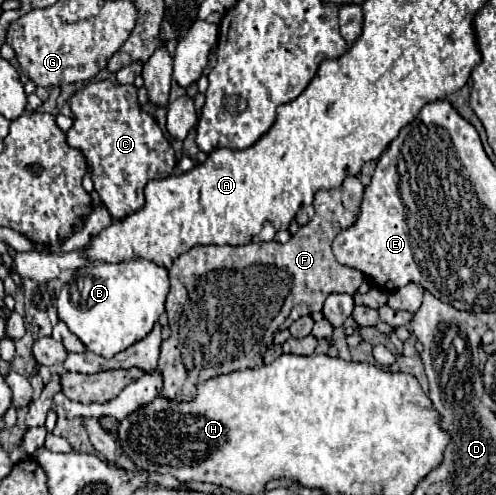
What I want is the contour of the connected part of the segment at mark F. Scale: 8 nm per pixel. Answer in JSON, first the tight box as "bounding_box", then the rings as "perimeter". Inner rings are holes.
{"bounding_box":[156,177,364,401],"perimeter":[[[346,177],[336,189],[318,191],[314,195],[316,215],[310,223],[302,225],[288,243],[248,243],[248,245],[198,245],[180,255],[170,267],[170,293],[166,299],[166,313],[170,323],[170,337],[162,341],[156,373],[162,375],[160,395],[170,401],[190,401],[196,387],[210,377],[258,367],[262,355],[272,343],[276,331],[288,329],[294,319],[322,311],[324,299],[330,293],[356,293],[364,281],[354,267],[342,267],[334,259],[332,241],[338,231],[354,225],[358,219],[364,187],[358,177]]]}

